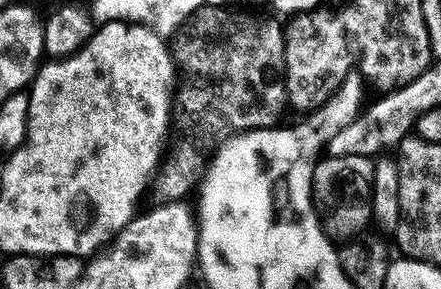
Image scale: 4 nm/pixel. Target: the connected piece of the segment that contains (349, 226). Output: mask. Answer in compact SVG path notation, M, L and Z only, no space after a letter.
M325 156L312 167L313 205L325 235L337 244L356 240L370 229L373 220L373 158Z

